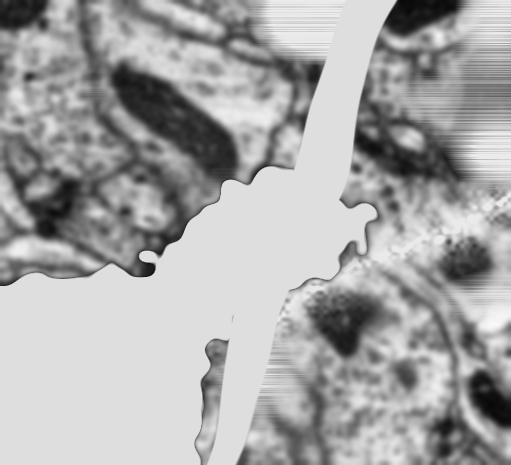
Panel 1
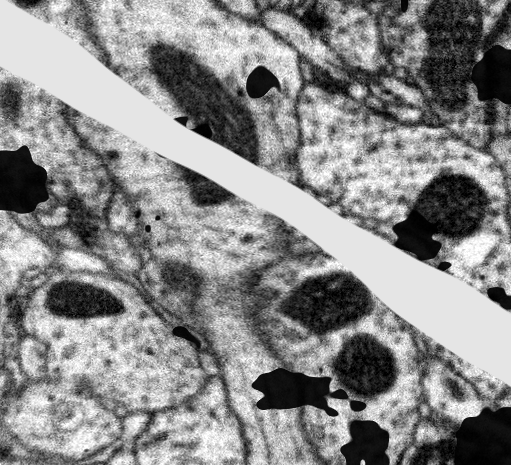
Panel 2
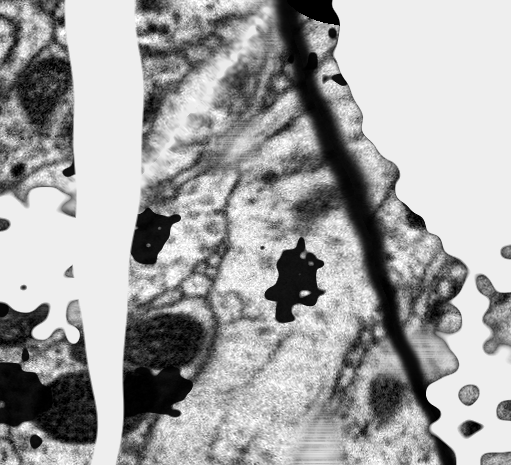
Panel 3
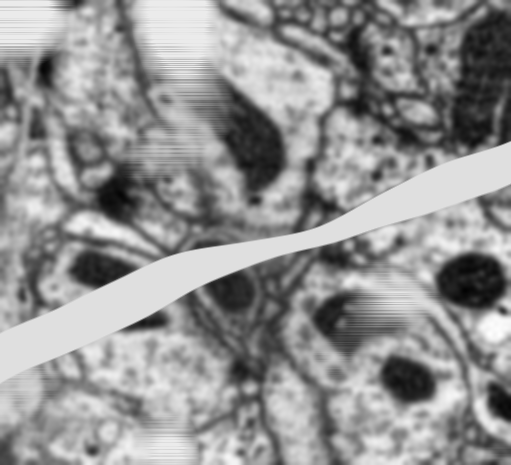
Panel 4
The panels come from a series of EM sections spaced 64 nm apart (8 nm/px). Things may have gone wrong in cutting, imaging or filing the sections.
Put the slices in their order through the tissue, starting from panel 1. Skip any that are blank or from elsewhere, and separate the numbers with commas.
1, 4, 2, 3

